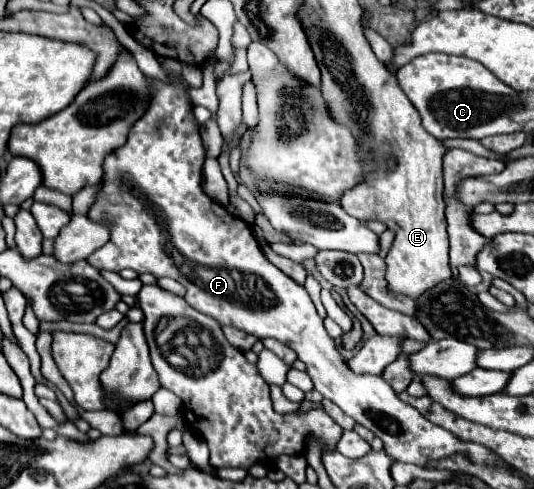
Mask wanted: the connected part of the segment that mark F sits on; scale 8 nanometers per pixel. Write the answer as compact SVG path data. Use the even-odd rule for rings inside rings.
M164 60L160 66L168 82L150 78L154 94L152 94L146 114L130 126L128 140L104 158L102 184L96 194L96 200L92 202L88 210L88 218L104 224L110 230L110 240L86 258L88 264L96 266L98 270L110 270L110 272L120 272L124 268L130 268L130 270L136 270L138 274L150 272L156 278L164 278L164 276L174 278L188 290L184 298L198 312L212 316L222 326L234 326L258 338L274 338L290 346L298 354L298 358L308 366L308 376L312 378L314 388L324 398L340 406L358 424L366 426L378 438L382 438L384 452L394 462L404 462L404 464L426 468L430 462L438 462L440 458L446 460L454 454L462 454L472 464L478 464L478 466L518 472L484 444L464 442L456 434L450 434L444 428L436 428L416 408L402 402L396 396L396 392L380 376L370 376L370 374L362 376L362 374L352 374L352 370L348 370L344 358L336 350L334 340L324 330L322 318L318 316L304 286L288 278L262 254L252 234L252 228L244 220L232 216L226 208L212 202L212 198L208 198L208 194L204 192L202 166L204 166L206 154L204 154L202 138L200 138L200 124L196 122L192 114L192 106L194 106L192 98L184 82L176 78L176 74L182 74L182 64L176 60Z

